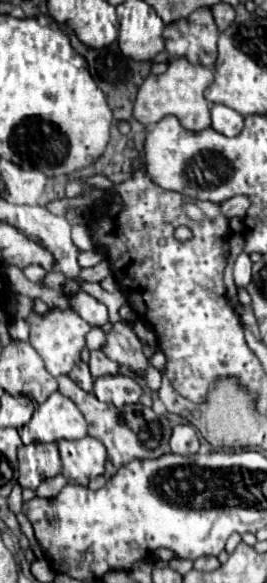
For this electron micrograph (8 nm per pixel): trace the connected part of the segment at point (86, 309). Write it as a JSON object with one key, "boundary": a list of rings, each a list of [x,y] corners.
{"boundary":[[[79,290],[75,296],[71,296],[71,306],[73,310],[77,310],[85,320],[89,320],[89,324],[95,326],[103,326],[107,322],[107,306],[99,300],[95,300],[93,296],[89,296],[87,292]]]}

